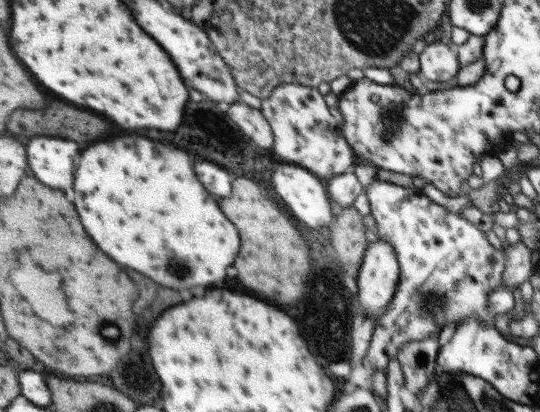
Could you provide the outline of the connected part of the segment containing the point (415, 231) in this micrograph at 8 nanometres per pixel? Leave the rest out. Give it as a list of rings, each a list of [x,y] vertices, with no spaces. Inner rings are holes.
[[[375,177],[365,192],[369,198],[371,215],[377,222],[376,234],[394,247],[401,270],[391,304],[376,319],[371,343],[363,360],[368,374],[386,370],[390,359],[397,358],[398,349],[402,345],[410,341],[424,340],[432,333],[439,333],[444,326],[452,322],[458,326],[474,317],[480,319],[482,324],[494,324],[494,314],[489,312],[489,298],[492,292],[502,286],[504,252],[490,245],[485,233],[476,224],[440,206],[418,190],[382,182]]]

